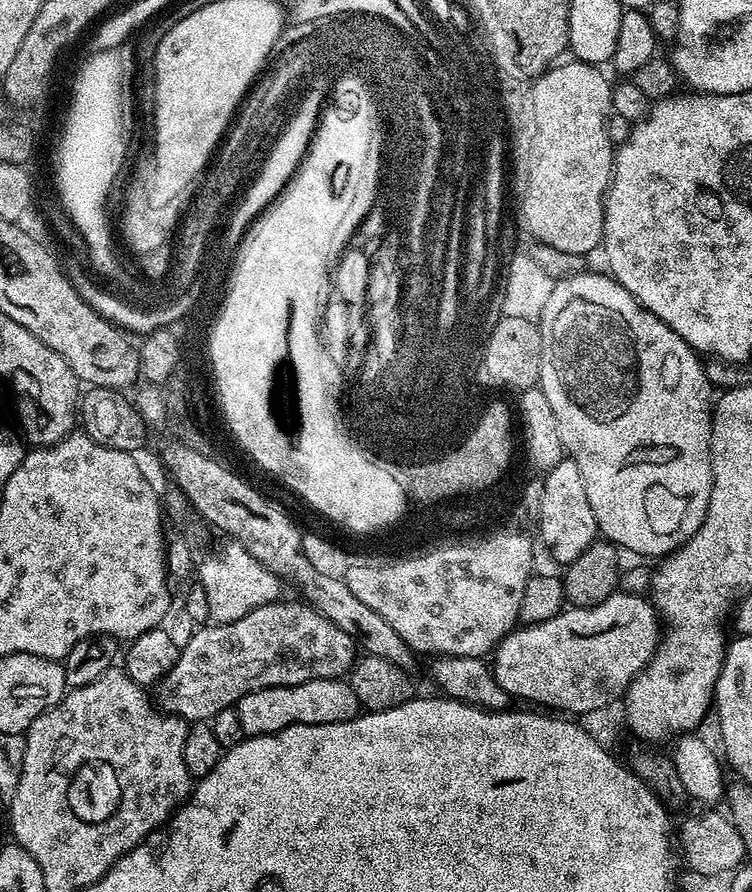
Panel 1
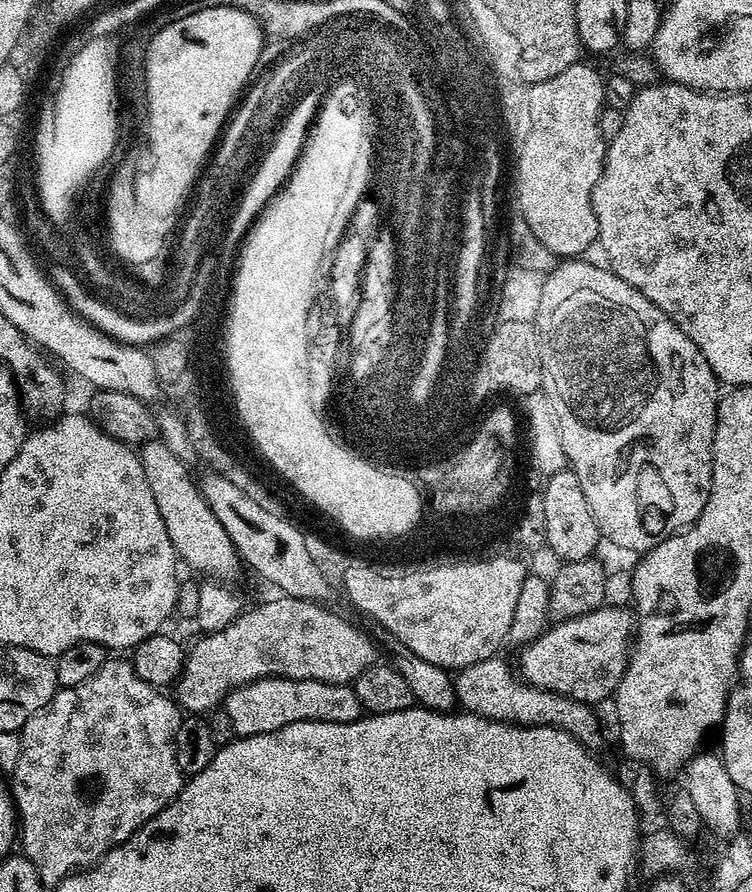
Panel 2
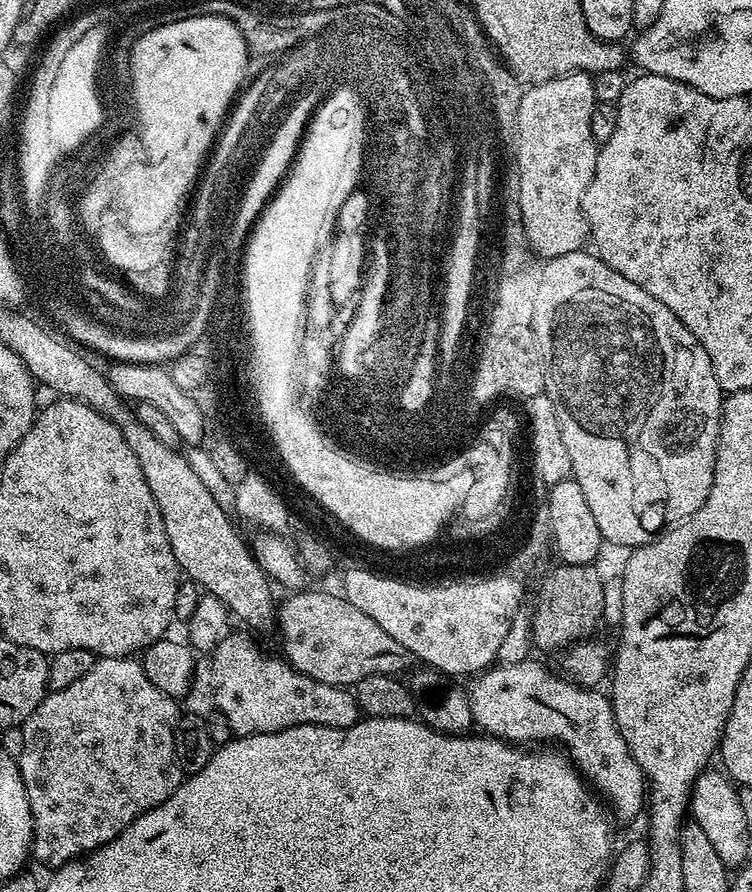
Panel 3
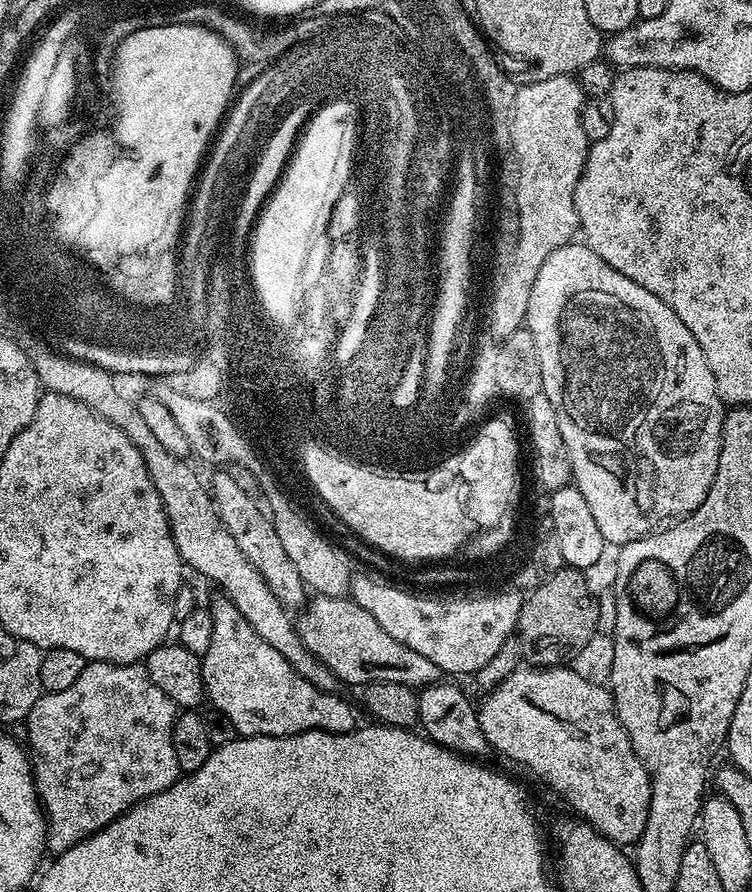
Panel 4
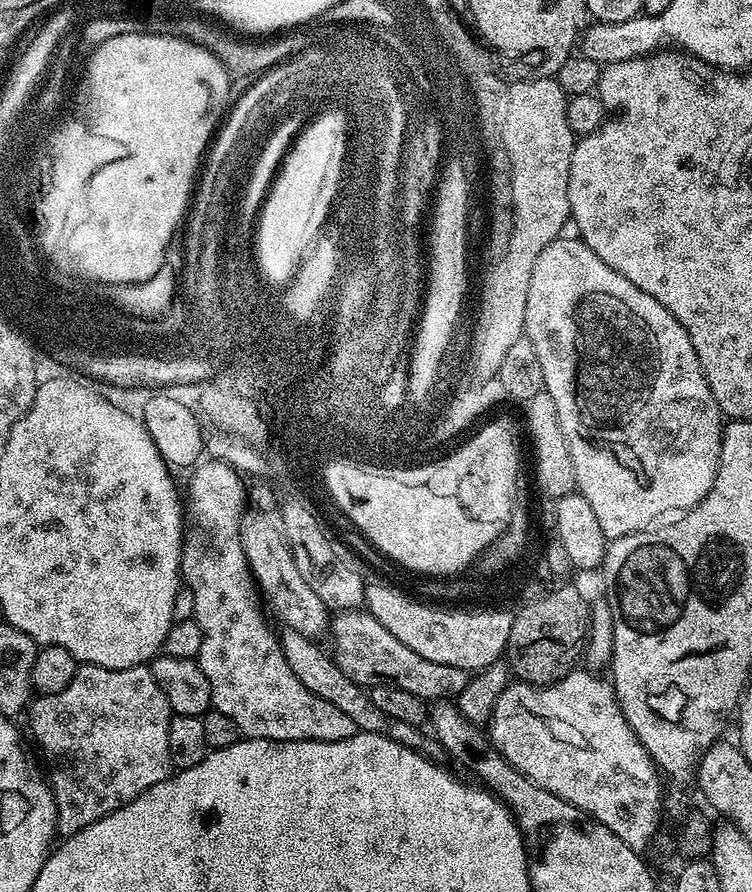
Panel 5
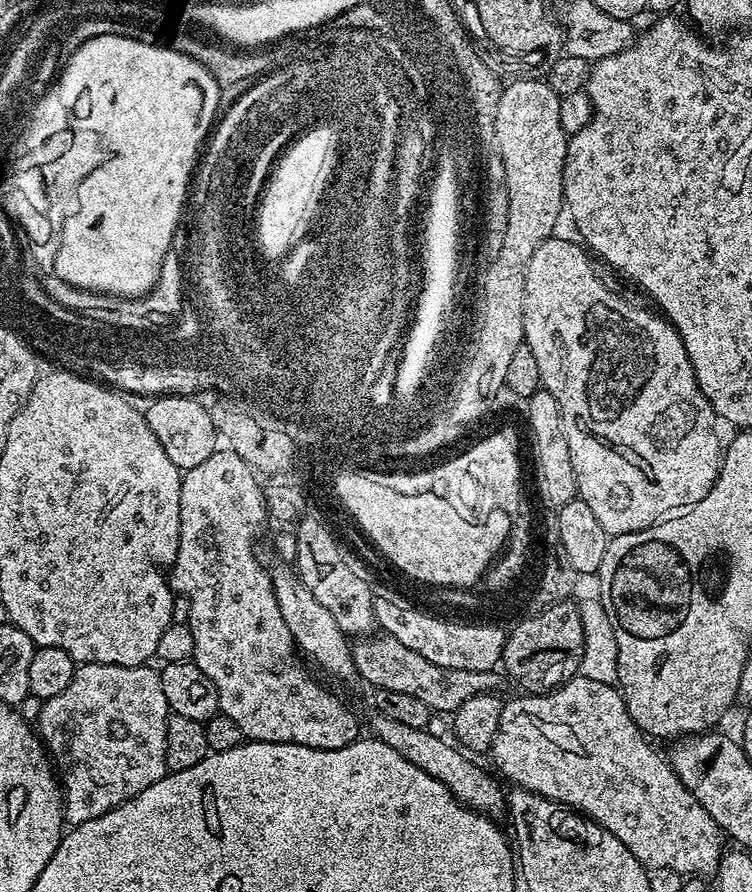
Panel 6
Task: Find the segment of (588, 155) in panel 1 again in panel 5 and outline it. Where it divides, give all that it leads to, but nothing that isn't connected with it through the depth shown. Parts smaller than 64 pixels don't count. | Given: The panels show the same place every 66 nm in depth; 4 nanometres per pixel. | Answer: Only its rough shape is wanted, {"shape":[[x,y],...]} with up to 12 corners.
{"shape":[[507,85],[516,232],[484,288],[483,374],[524,336],[538,254],[569,227],[570,97]]}

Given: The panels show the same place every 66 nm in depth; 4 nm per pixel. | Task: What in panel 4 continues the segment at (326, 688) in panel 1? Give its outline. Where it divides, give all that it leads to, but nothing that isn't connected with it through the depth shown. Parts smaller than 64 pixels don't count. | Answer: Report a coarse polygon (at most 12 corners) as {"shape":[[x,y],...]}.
{"shape":[[222,594],[206,700],[241,736],[352,732],[356,712]]}

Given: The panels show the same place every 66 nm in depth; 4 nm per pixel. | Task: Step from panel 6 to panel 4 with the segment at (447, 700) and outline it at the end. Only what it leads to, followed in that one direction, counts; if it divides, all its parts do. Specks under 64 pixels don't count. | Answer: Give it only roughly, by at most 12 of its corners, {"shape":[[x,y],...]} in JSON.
{"shape":[[313,595],[295,621],[318,662],[357,686],[441,683],[348,596]]}

